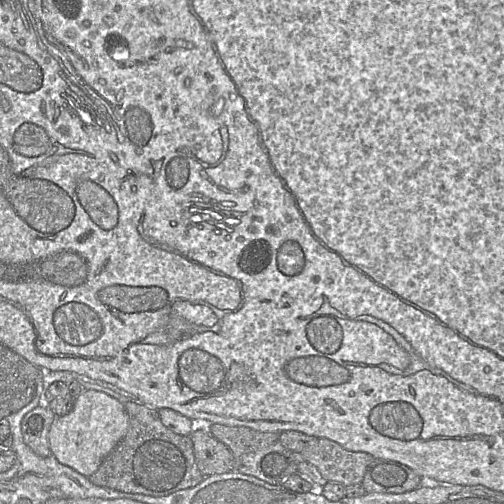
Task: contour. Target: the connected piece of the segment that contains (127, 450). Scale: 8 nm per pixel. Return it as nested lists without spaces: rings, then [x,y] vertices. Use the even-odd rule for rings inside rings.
[[[140,402],[124,405],[129,429],[122,441],[88,479],[96,486],[125,493],[163,497],[178,490],[195,487],[204,475],[198,469],[190,436],[181,436],[162,423],[158,411]]]

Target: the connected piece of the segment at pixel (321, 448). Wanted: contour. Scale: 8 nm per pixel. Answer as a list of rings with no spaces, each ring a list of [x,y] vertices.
[[[327,438],[312,440],[298,455],[300,460],[315,466],[328,482],[339,483],[345,487],[361,484],[367,467],[374,460],[368,453],[346,450]]]

